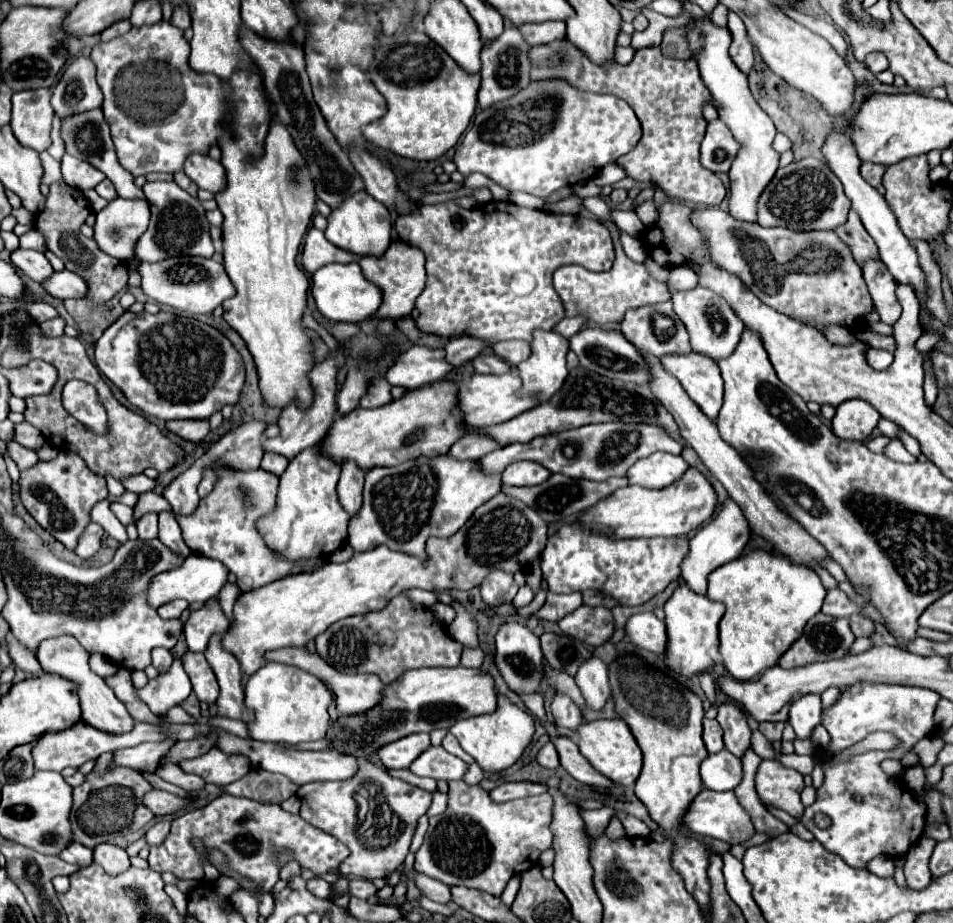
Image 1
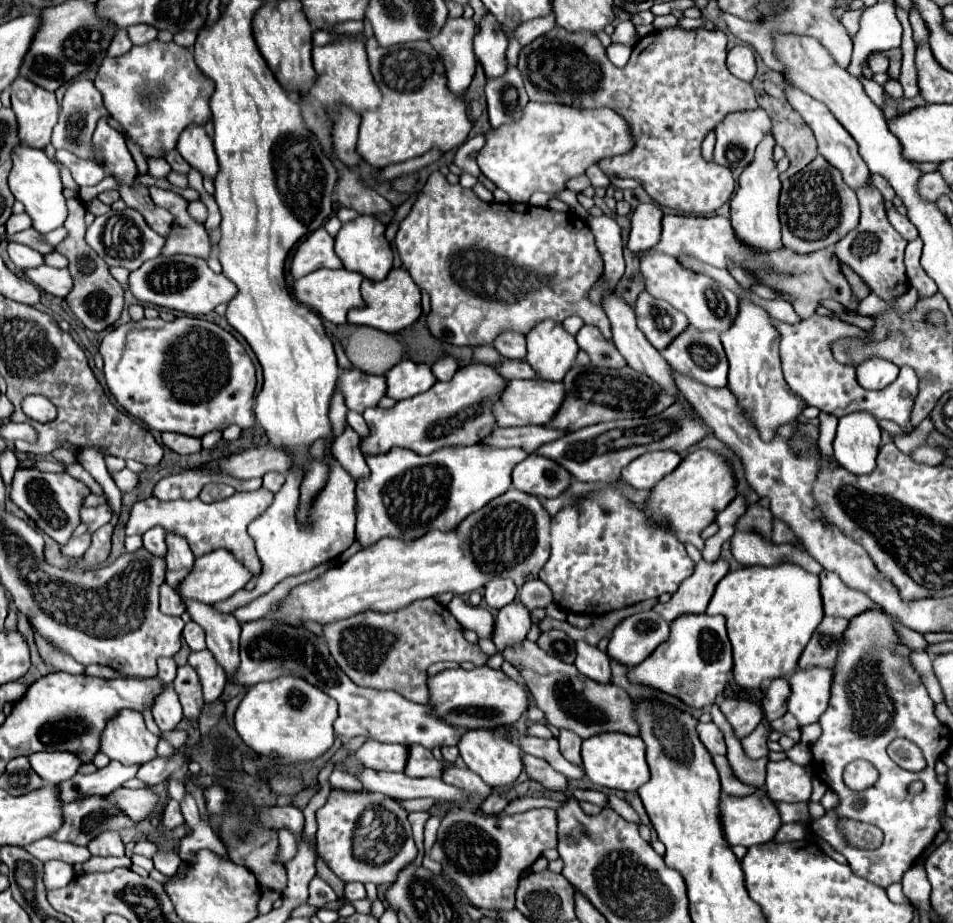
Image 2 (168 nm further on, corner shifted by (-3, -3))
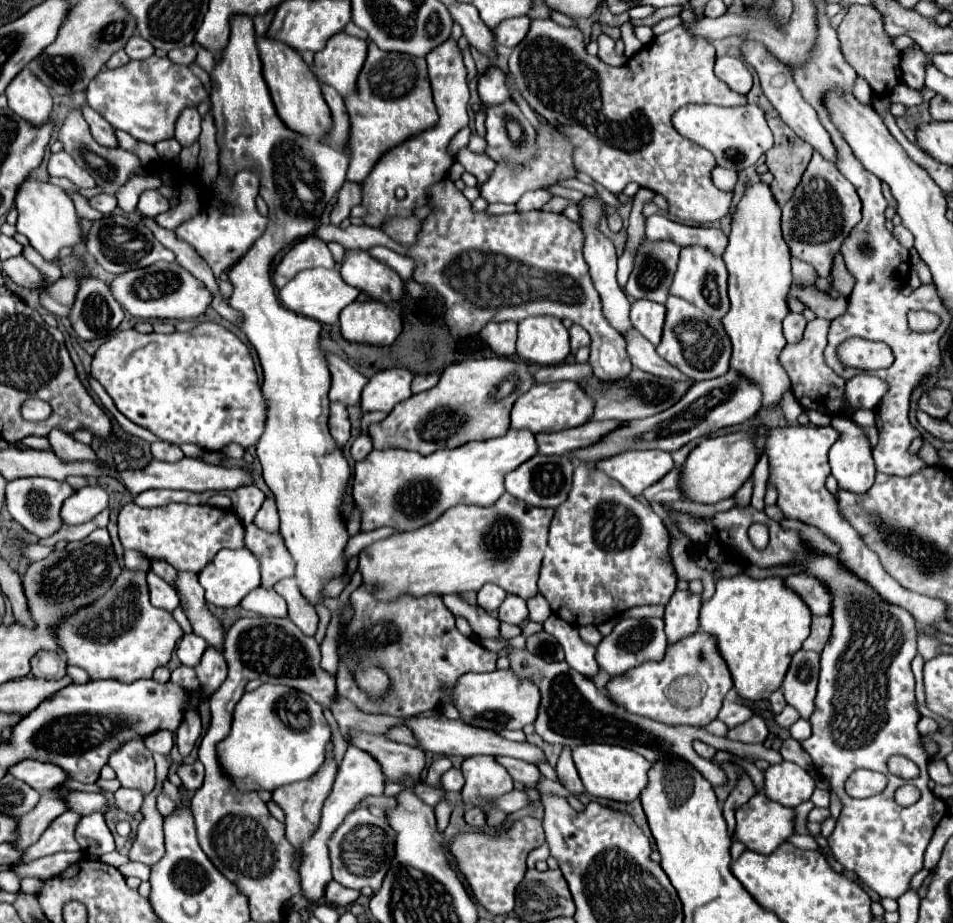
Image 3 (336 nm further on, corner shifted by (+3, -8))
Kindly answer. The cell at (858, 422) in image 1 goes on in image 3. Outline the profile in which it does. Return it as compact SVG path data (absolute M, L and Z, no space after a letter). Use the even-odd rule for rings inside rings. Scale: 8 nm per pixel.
M833 417L831 427L839 431L839 441L829 449L831 473L839 489L851 493L865 493L875 481L875 463L871 445L857 423L845 417Z

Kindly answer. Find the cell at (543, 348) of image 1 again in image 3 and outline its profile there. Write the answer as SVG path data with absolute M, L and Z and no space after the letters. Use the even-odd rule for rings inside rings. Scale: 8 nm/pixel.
M551 315L527 317L519 323L517 355L541 365L557 365L569 355L569 331Z

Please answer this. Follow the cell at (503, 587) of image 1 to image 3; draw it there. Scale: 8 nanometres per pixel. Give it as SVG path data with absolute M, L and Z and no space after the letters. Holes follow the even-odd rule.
M487 583L487 585L483 585L483 589L477 591L477 605L491 613L491 611L499 609L499 605L503 603L505 597L507 597L507 593L499 585Z

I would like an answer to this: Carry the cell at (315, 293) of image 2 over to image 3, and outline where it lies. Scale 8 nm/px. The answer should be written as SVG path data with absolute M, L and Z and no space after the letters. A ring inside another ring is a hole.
M307 269L307 271L301 271L295 275L295 279L291 279L281 291L279 291L279 299L281 303L299 313L299 315L305 315L305 317L311 317L311 319L317 319L319 323L327 323L327 325L333 325L337 323L339 319L339 313L343 307L347 307L349 303L353 303L359 295L359 289L347 285L339 271L337 269Z

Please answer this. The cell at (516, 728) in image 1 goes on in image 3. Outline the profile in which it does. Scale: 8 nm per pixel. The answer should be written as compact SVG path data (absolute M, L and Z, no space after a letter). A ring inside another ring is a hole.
M491 755L469 757L463 761L461 769L465 777L465 785L461 789L463 801L467 805L479 807L485 813L489 827L503 827L503 823L507 821L507 813L497 809L493 801L503 793L513 791L511 775Z

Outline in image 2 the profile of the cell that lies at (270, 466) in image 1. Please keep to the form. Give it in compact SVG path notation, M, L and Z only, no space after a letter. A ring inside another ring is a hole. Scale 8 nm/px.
M267 472L263 476L263 486L271 492L277 492L283 486L283 482L285 482L285 474L281 474L281 472Z

